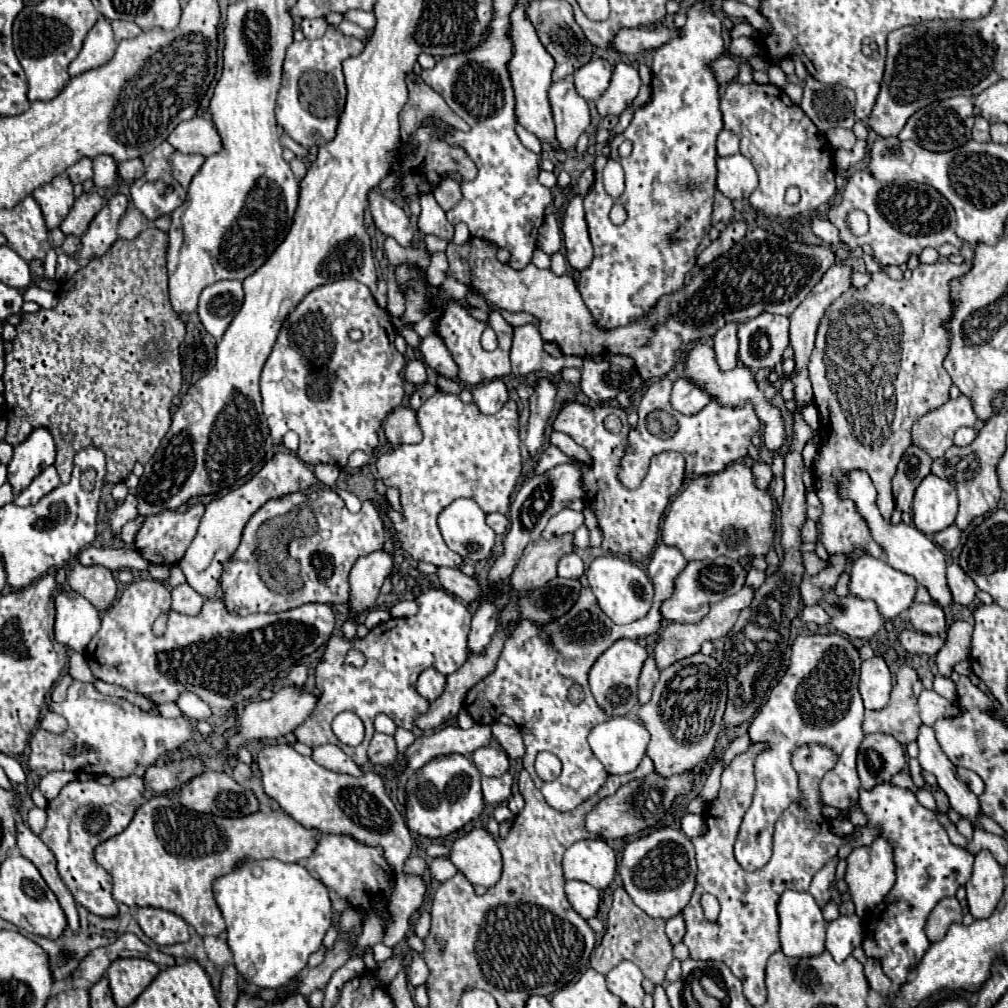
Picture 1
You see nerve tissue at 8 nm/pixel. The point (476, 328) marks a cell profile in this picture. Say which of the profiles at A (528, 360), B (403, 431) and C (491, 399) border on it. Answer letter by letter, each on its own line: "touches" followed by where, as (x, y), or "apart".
A: touches (509, 352)
B: apart
C: touches (487, 380)

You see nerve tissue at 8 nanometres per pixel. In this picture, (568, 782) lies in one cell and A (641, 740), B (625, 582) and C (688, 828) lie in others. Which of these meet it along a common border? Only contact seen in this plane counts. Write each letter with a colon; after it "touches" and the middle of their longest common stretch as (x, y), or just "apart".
A: touches (592, 750)
B: touches (632, 621)
C: apart

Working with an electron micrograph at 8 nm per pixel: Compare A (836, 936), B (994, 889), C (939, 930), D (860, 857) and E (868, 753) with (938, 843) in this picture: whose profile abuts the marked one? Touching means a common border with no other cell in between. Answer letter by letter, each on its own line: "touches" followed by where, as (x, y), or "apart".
A: touches (865, 931)
B: touches (971, 870)
C: touches (928, 917)
D: touches (893, 873)
E: touches (874, 785)

